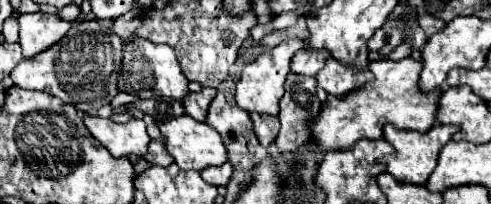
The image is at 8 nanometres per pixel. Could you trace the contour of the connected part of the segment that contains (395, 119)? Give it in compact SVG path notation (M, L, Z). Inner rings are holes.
M403 58L397 62L395 60L371 62L369 68L375 80L369 82L369 86L355 90L353 94L349 94L349 98L329 98L323 104L319 118L315 118L313 122L313 138L321 148L321 154L327 154L327 150L349 148L361 138L377 140L381 138L385 124L417 132L431 130L435 124L435 114L443 90L437 88L431 92L421 92L419 88L421 66L423 64L413 58Z

